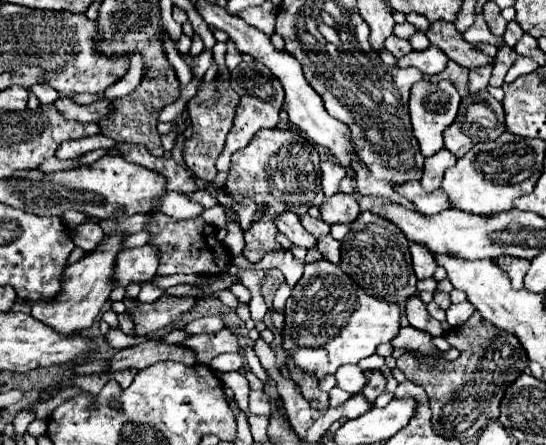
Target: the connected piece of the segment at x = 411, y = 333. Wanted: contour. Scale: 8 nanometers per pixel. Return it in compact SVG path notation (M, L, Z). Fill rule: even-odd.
M413 326L401 328L399 334L391 340L391 346L399 354L409 352L415 360L419 360L423 364L429 364L429 366L445 366L445 364L451 364L451 360L447 360L443 356L443 352L435 348L433 336L427 334L427 332L423 332L423 330L417 330Z

